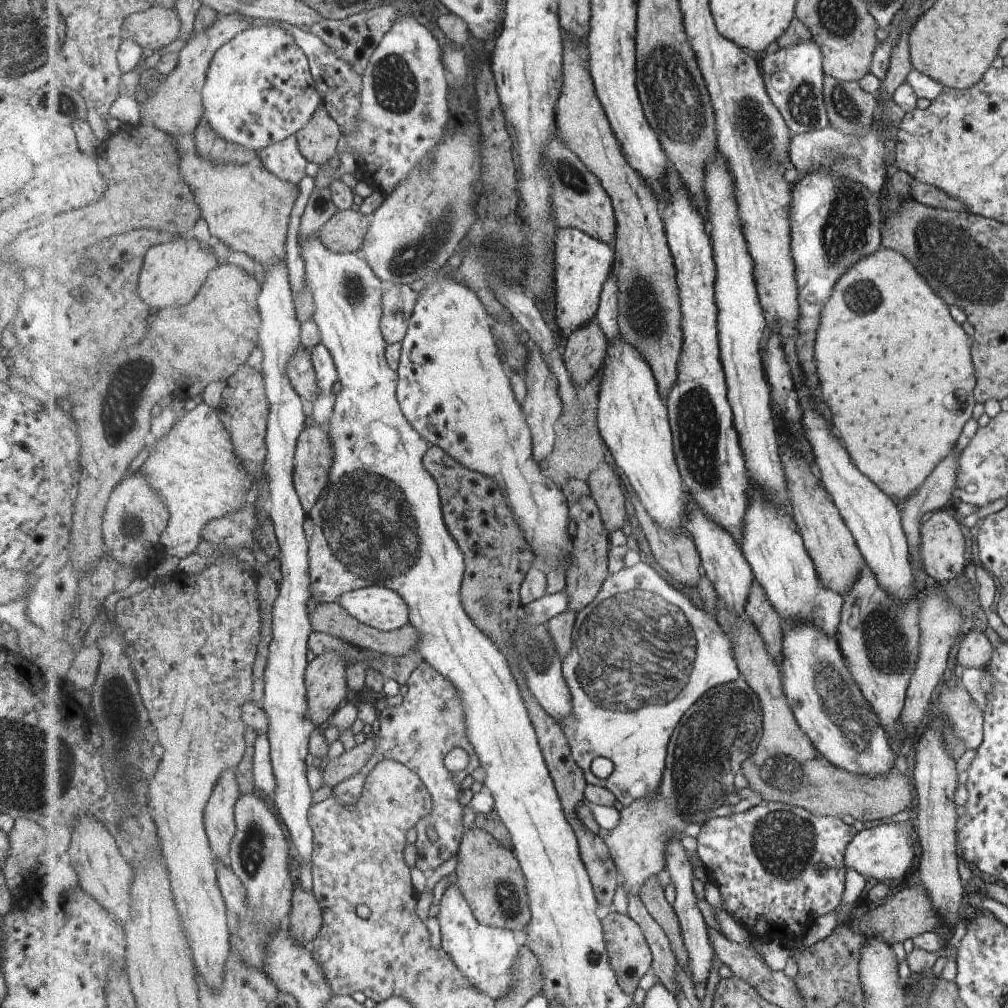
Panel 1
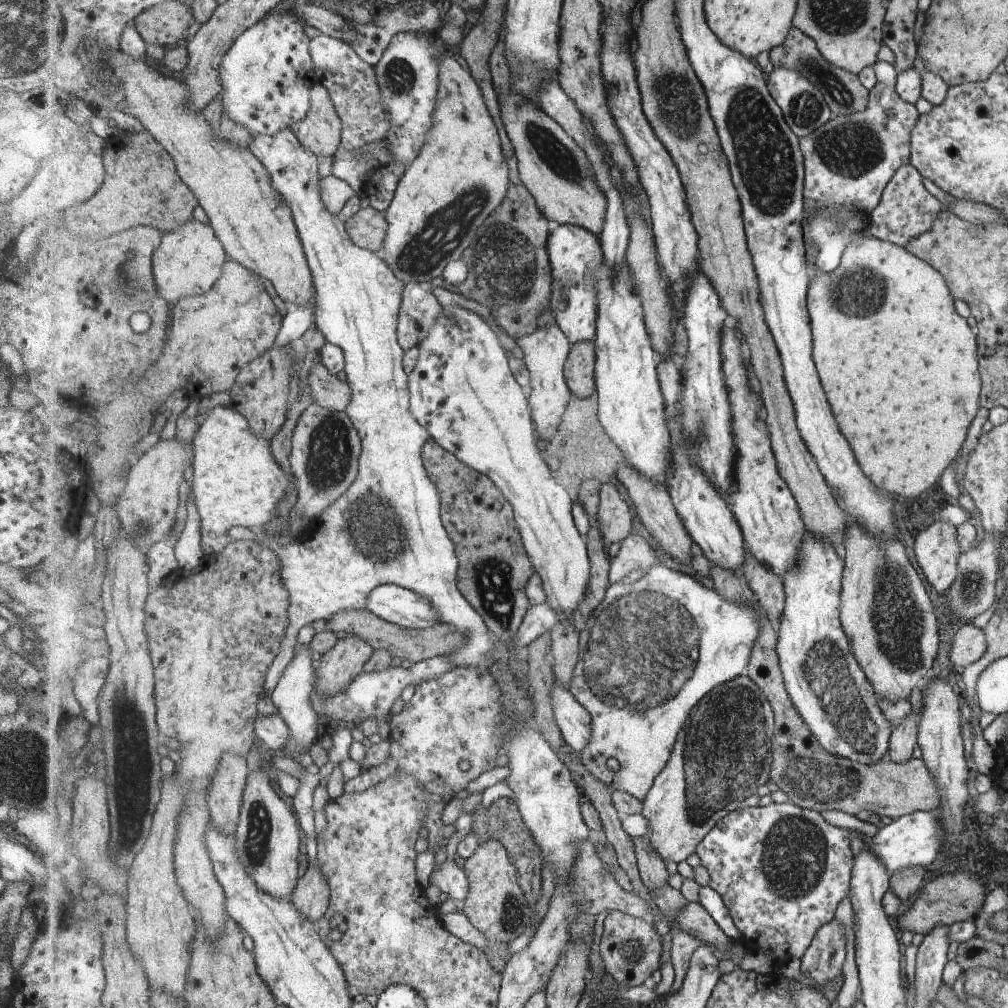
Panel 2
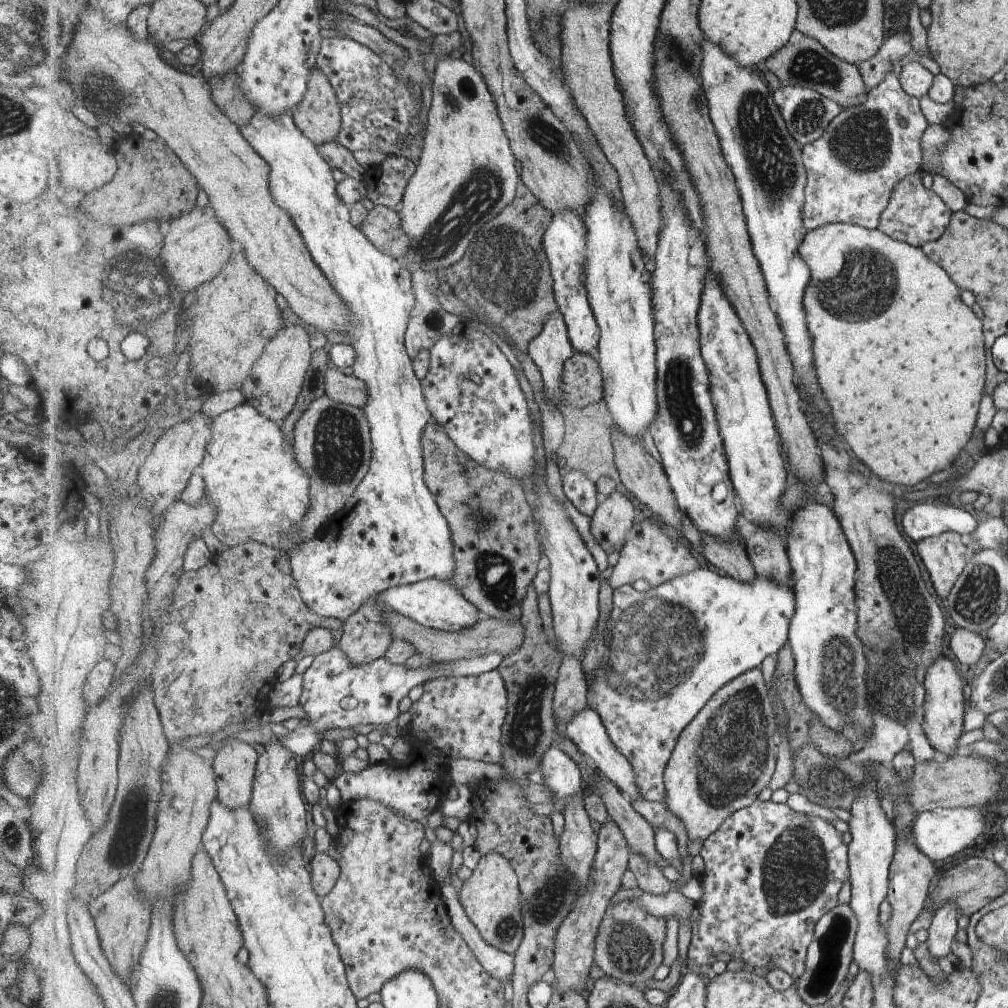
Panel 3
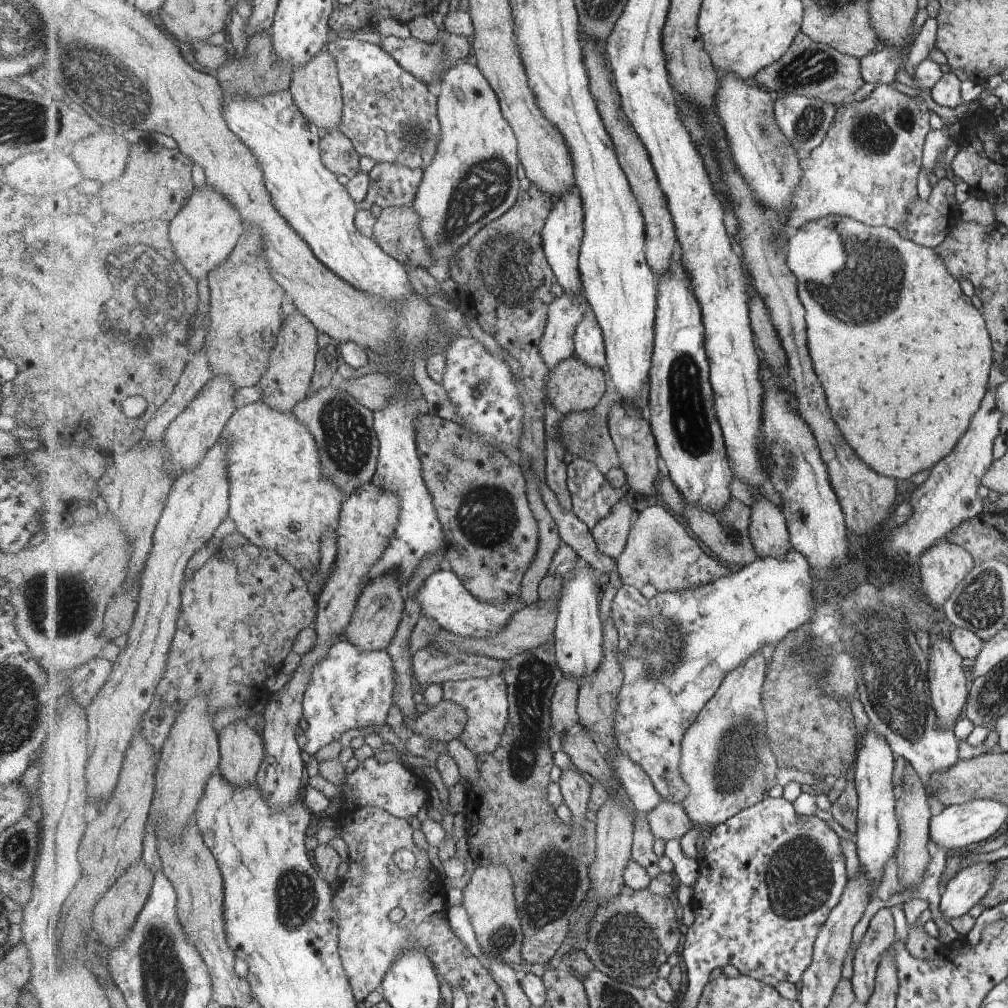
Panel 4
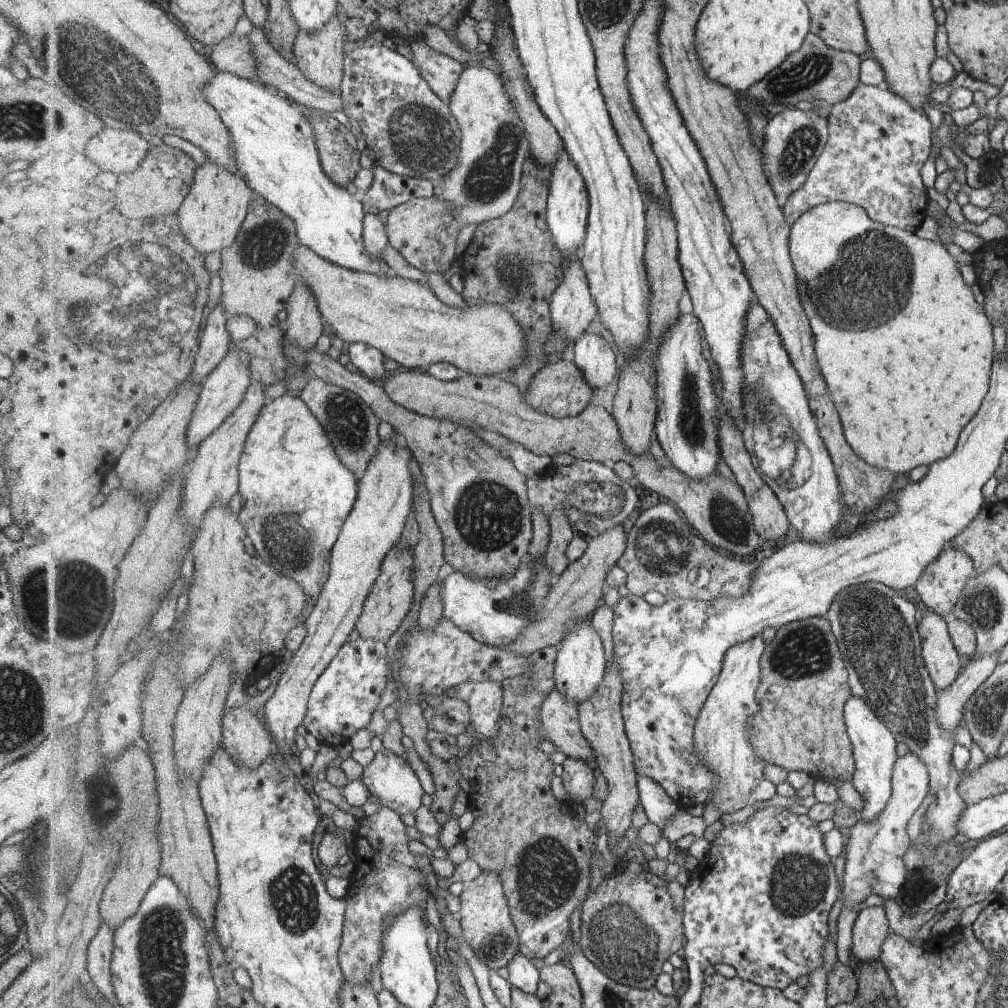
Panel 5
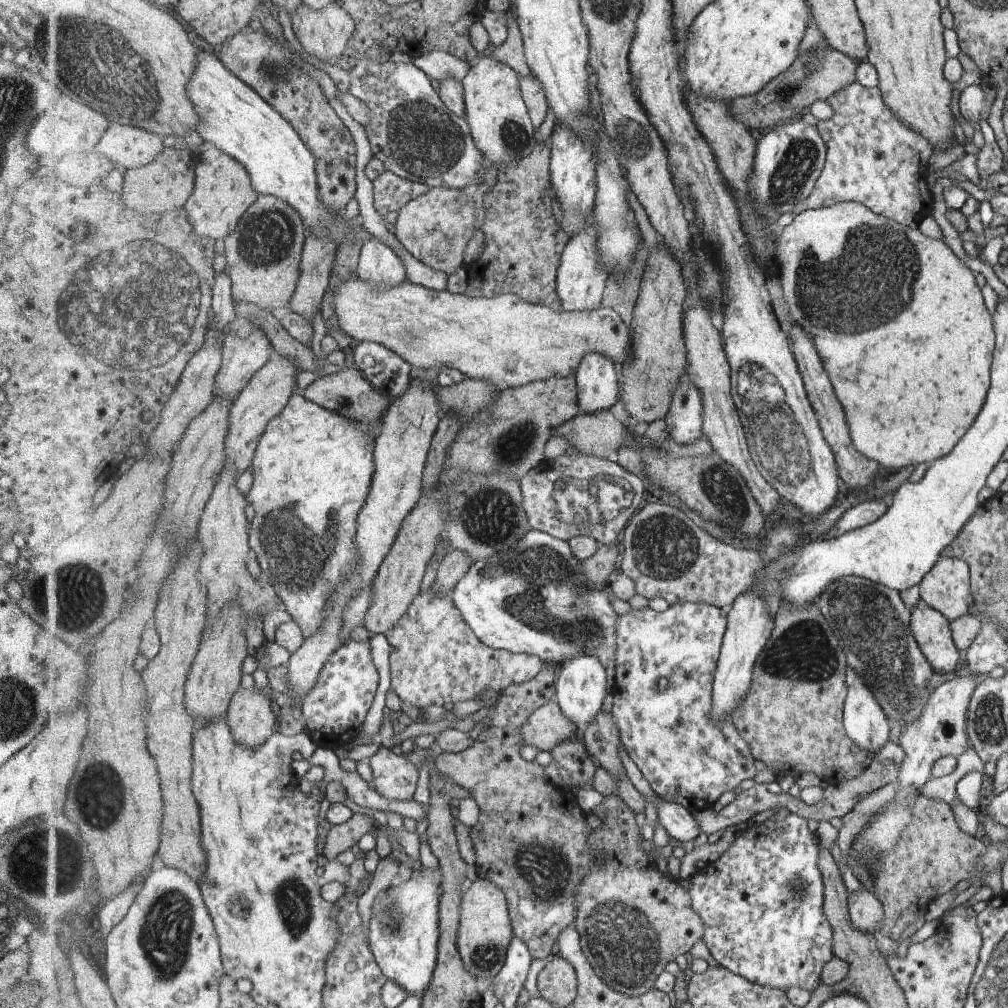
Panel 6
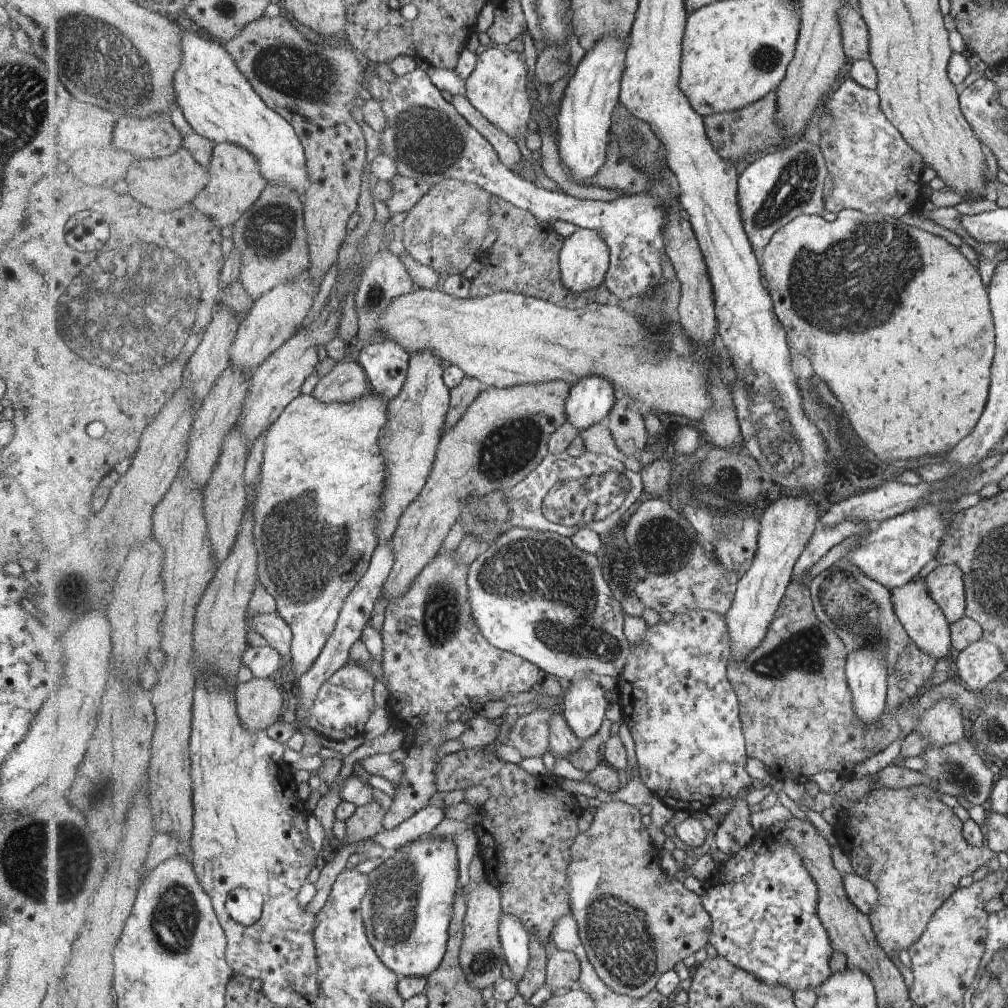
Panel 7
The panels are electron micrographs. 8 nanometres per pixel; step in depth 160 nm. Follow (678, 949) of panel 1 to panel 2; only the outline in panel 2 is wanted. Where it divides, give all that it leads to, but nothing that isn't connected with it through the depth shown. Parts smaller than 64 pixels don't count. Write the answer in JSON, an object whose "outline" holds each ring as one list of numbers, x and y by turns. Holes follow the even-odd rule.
{"outline":[[646,837,634,838,633,842,636,846,635,852,643,882,649,890,660,889,668,883,671,875,665,866,664,858,652,849,652,844]]}

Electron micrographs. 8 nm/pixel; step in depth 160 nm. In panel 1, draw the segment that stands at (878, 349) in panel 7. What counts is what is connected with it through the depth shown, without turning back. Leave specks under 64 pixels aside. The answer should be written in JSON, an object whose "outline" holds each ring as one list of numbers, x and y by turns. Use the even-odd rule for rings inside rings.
{"outline":[[880,246,877,252,858,260,834,286,833,294,829,301,824,304,822,321,820,322,816,338,816,363,820,378,821,398,827,408,831,424,833,424,842,442,854,458,859,470,868,476,879,488,883,489,890,497,897,500,909,498,909,494,919,488,919,484,926,480,931,471,949,455,953,448,961,426,971,418,971,408,976,400,971,396,975,377,973,366,969,360,969,338,961,330,959,324,953,322,953,318,947,312,947,306,938,293,930,287,927,280,919,274,917,269,900,253,886,246]]}

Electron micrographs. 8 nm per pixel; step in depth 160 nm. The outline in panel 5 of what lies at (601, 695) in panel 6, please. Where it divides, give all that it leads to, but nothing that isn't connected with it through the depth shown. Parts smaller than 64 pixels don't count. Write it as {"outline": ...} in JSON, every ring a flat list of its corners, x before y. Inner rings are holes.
{"outline":[[591,620,588,624,584,621,573,623,574,626,563,644,556,660,556,690,559,691,569,702,575,703,581,708,601,688,605,680,609,661,606,659,606,650,597,630]]}

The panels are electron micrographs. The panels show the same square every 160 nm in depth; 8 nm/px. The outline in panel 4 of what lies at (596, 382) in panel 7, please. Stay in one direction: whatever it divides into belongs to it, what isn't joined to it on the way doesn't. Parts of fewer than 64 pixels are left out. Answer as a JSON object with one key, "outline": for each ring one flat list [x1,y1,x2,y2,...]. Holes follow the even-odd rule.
{"outline":[[591,308,579,324,574,341,575,357,579,357,594,369,600,368,603,372,608,370,610,362,606,353,606,340,597,315]]}

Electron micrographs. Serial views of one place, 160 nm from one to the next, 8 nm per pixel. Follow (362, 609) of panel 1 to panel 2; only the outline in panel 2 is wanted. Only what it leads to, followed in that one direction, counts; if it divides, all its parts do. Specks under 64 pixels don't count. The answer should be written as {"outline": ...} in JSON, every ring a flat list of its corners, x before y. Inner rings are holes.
{"outline":[[397,583,376,587,368,596,366,608,382,619,408,629,432,629,443,623,429,597]]}

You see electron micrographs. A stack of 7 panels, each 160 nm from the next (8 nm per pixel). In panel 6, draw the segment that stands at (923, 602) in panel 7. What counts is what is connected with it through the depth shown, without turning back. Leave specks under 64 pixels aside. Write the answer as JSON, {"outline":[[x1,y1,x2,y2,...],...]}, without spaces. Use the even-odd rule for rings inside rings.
{"outline":[[921,601,915,608,911,608,909,616,909,630,918,641,919,649,930,662,931,668,938,674,951,672,957,664,959,652,953,646,953,638,949,636,949,626,945,617]]}

